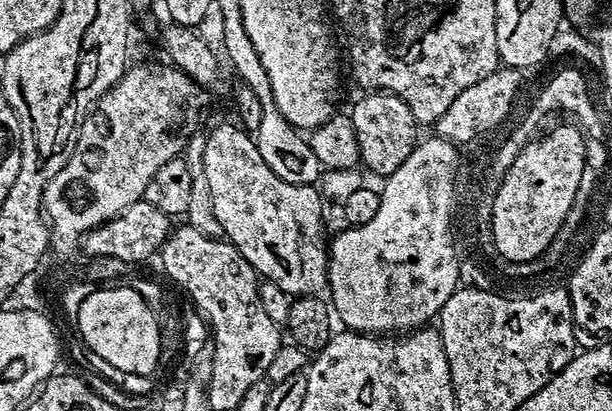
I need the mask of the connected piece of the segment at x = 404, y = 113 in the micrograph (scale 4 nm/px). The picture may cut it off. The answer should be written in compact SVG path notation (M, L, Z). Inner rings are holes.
M374 90L369 93L355 104L354 110L349 111L349 116L356 128L361 165L367 171L370 169L374 174L385 176L396 172L396 168L400 168L400 164L408 160L408 156L420 141L420 124L412 116L412 108L408 108L408 104L400 96L390 94L387 90Z

